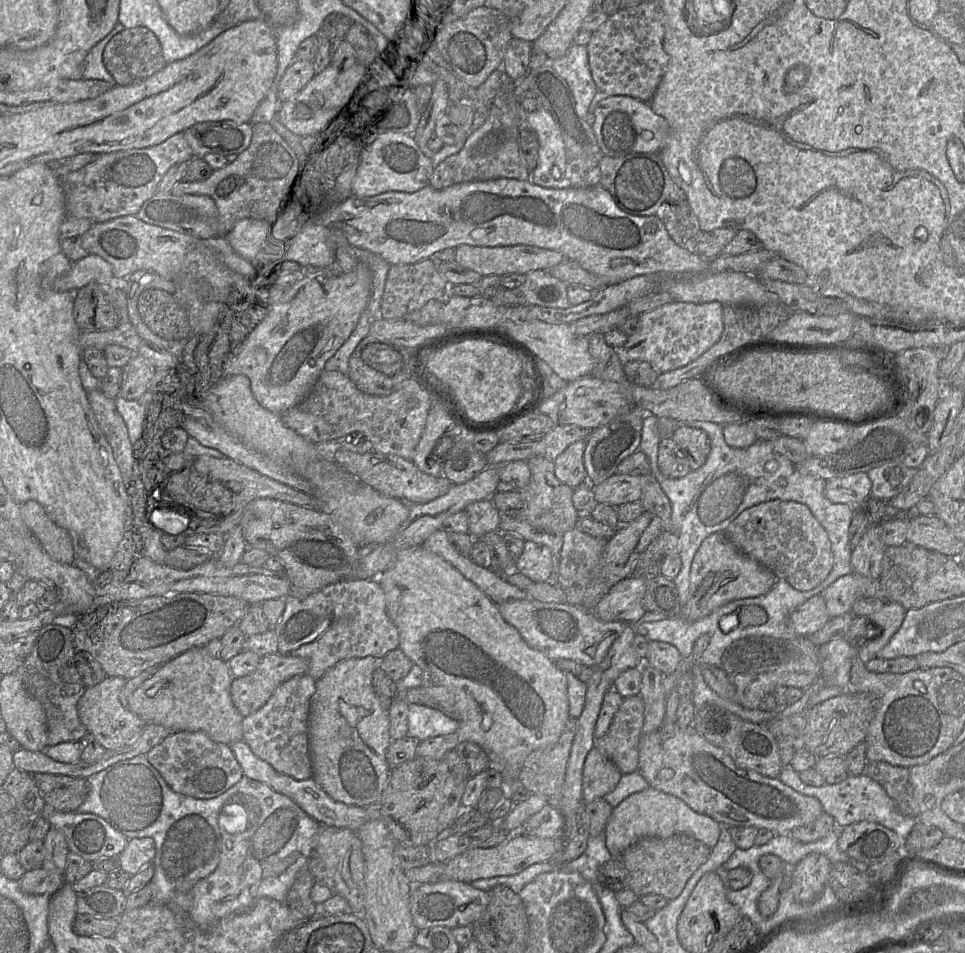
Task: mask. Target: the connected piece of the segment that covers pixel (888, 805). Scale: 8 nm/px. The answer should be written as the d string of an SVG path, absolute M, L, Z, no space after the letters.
M784 766L778 778L782 783L795 791L817 798L824 812L831 815L835 819L837 827L841 829L860 821L873 821L896 832L901 839L902 847L906 837L917 822L917 818L901 814L896 808L895 801L888 796L886 790L866 774L849 775L841 783L814 787L805 784L801 780L799 773L793 770L791 766Z

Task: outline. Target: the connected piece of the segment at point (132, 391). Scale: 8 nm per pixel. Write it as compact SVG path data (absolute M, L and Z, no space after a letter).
M134 353L121 368L119 396L128 400L139 399L147 390L154 369L142 355Z

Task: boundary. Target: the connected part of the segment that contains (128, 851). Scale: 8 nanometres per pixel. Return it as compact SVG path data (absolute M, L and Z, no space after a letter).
M152 838L130 839L123 852L118 856L120 869L133 876L153 863L156 854Z

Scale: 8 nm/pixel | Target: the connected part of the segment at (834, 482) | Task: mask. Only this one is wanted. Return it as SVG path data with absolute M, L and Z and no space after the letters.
M867 473L826 480L825 496L833 503L859 506L871 496L872 482Z

